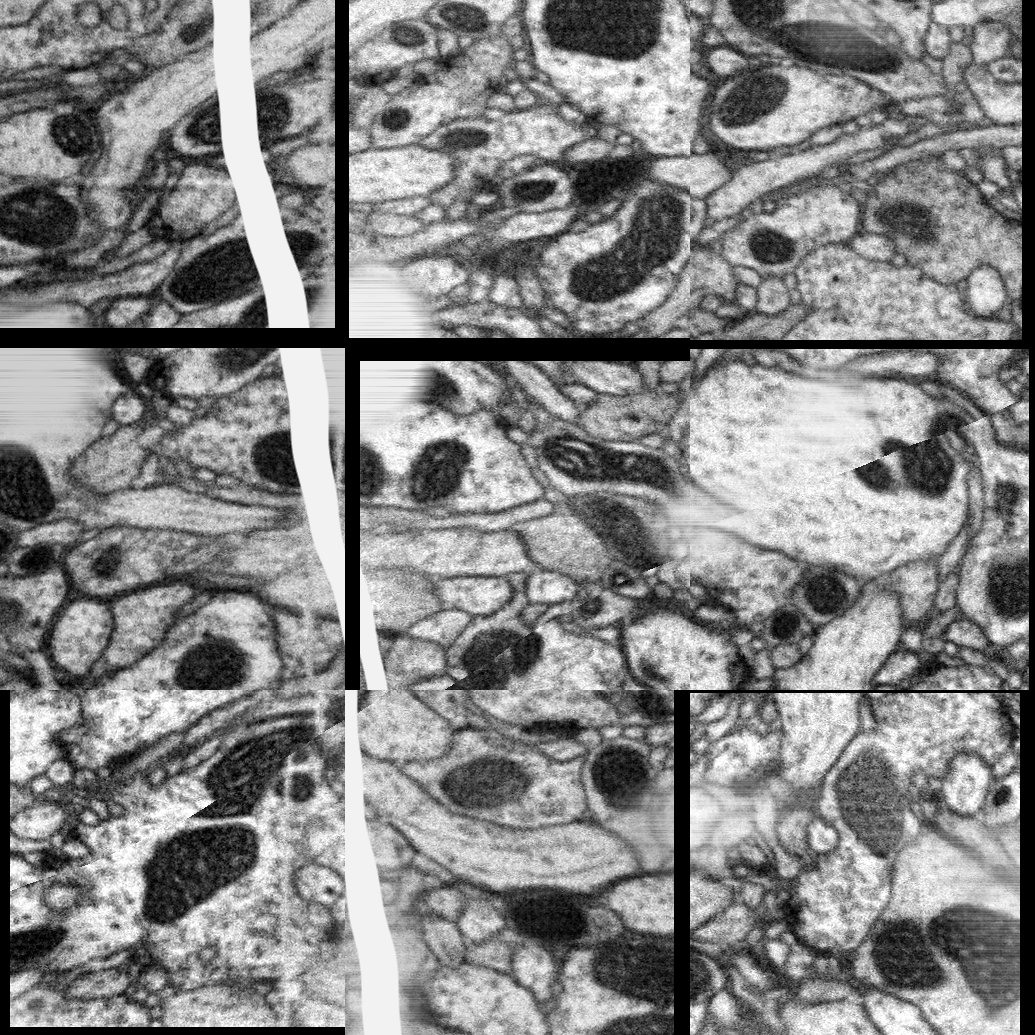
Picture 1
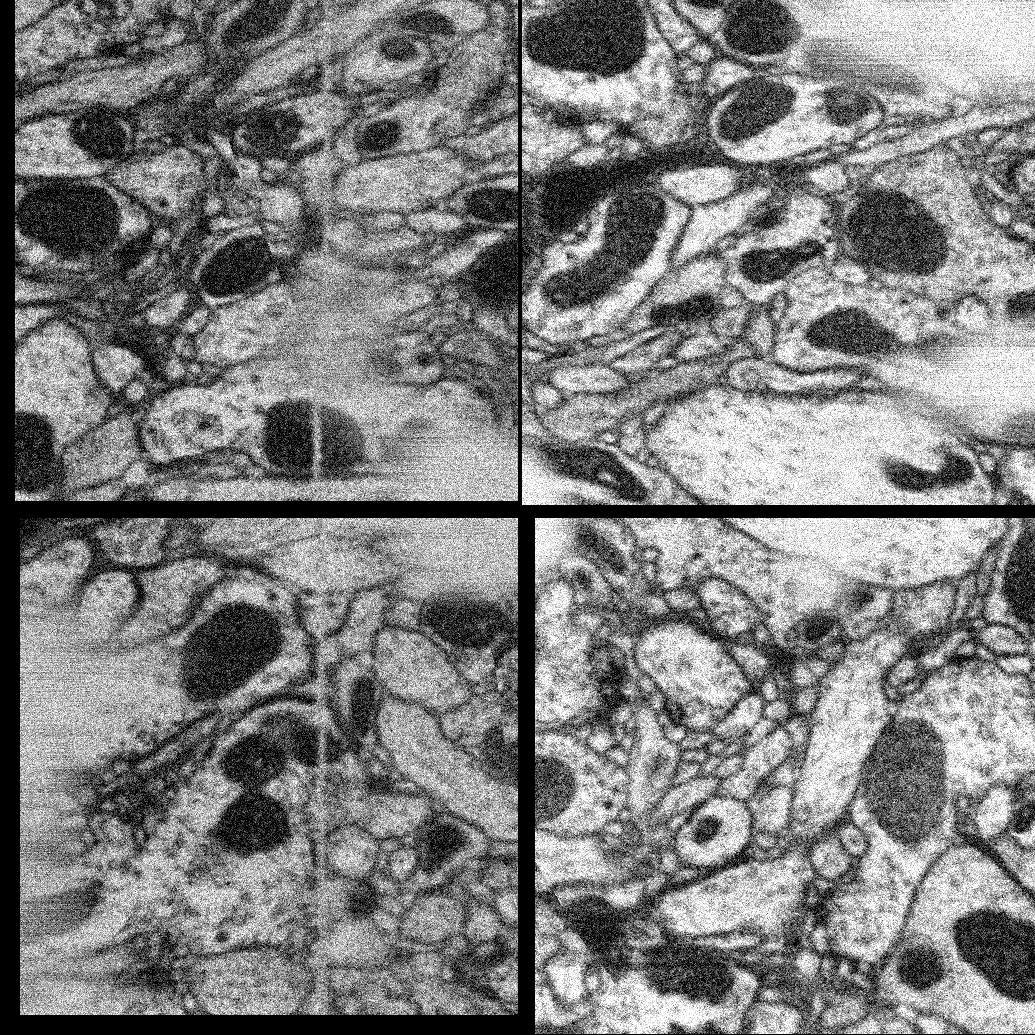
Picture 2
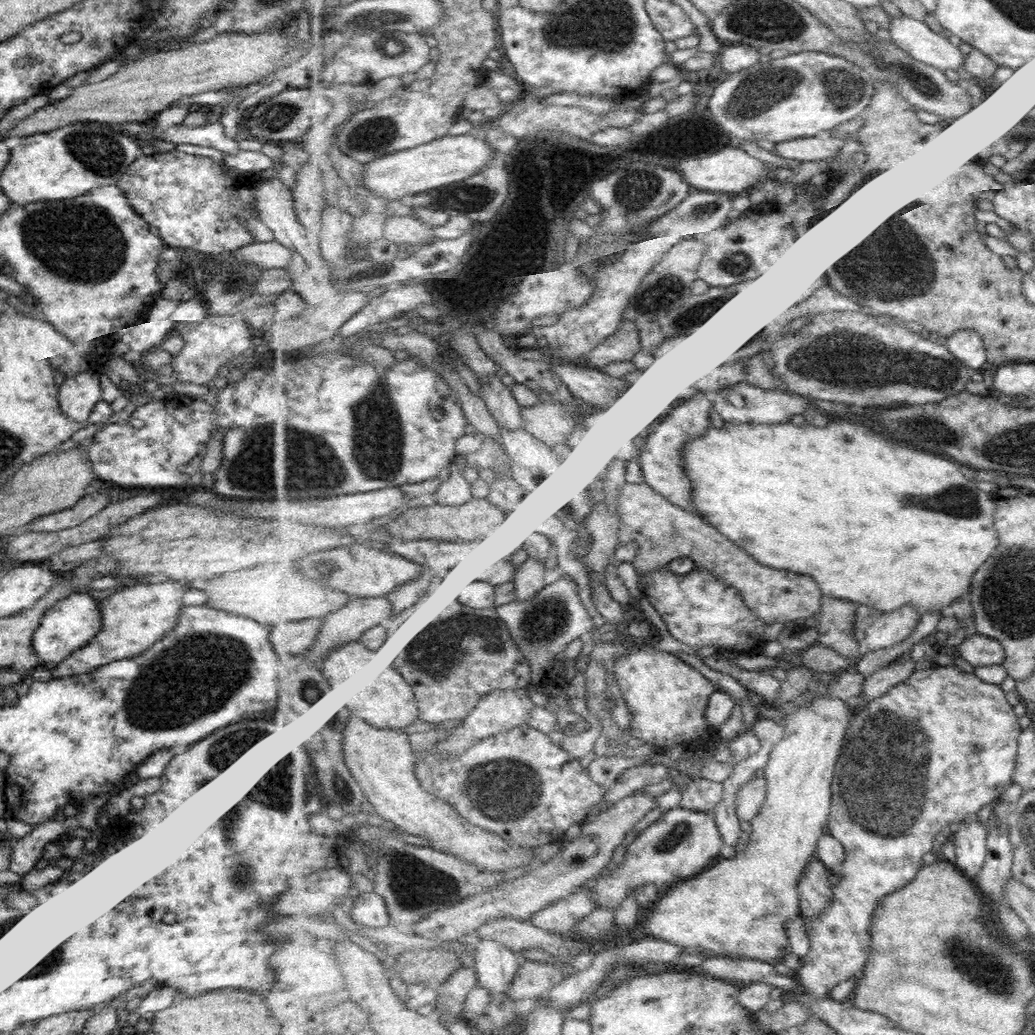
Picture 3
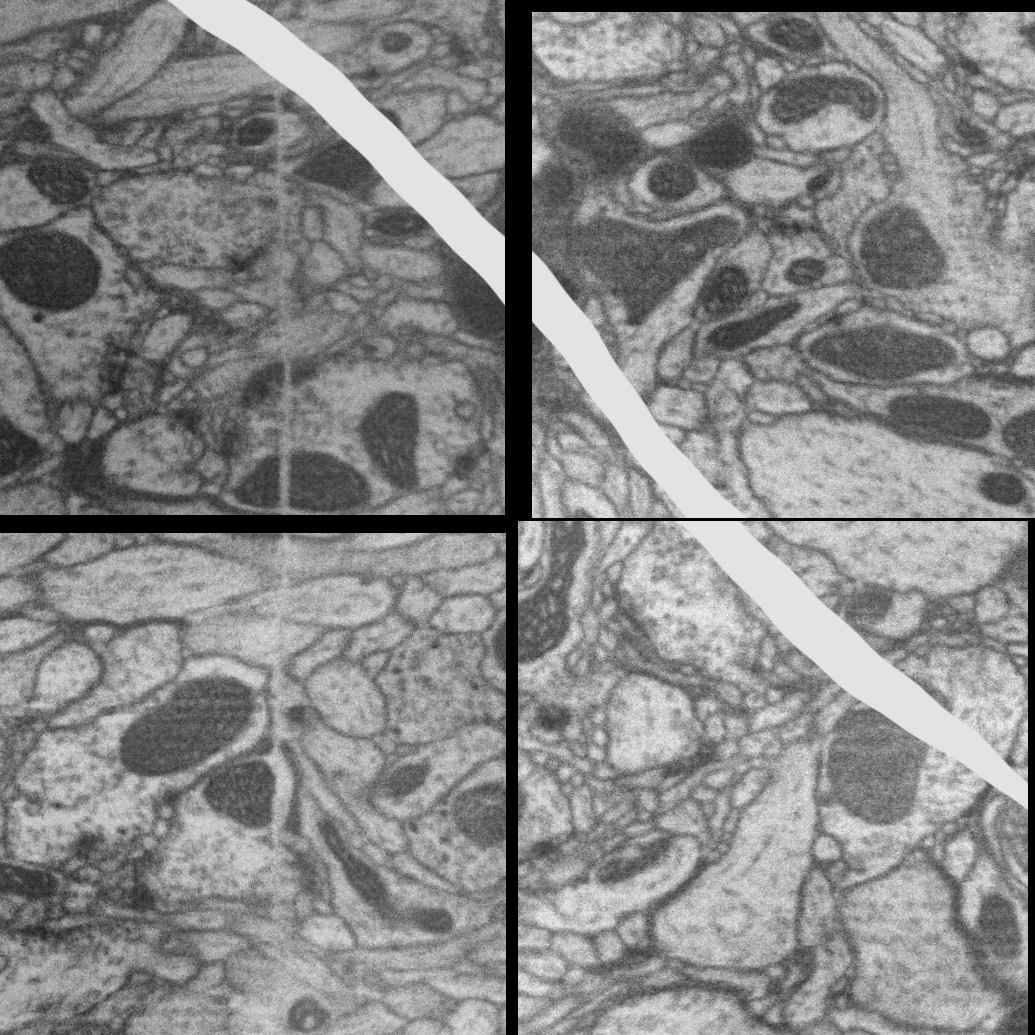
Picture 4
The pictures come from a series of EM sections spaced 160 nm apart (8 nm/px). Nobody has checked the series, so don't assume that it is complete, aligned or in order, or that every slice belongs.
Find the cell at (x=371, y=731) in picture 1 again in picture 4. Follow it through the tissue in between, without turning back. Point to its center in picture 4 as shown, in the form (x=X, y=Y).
(x=350, y=702)

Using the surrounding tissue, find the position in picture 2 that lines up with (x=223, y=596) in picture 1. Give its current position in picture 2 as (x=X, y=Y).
(x=239, y=568)

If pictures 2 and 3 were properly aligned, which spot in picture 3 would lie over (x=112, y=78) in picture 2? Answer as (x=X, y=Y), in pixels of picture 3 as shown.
(x=109, y=92)

